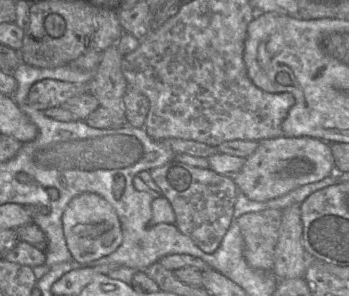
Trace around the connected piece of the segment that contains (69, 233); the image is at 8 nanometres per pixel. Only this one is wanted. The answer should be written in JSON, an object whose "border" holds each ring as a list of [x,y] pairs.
{"border":[[[95,193],[75,196],[62,215],[67,247],[73,259],[81,264],[107,256],[118,249],[123,241],[119,218],[109,202]]]}

